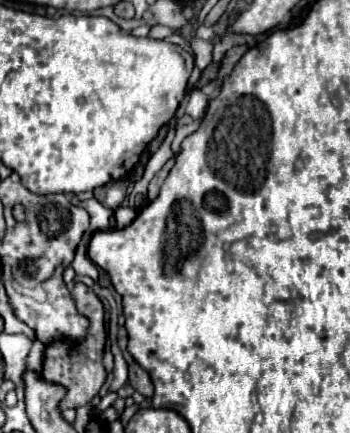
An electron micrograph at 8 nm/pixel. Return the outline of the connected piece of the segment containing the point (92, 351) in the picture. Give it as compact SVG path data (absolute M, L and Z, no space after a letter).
M84 283L74 285L72 297L76 301L78 311L82 315L86 315L88 321L90 321L88 335L78 345L72 345L70 341L56 341L54 345L46 347L46 359L44 359L44 367L42 367L42 377L48 383L58 383L66 389L66 395L60 401L60 409L76 409L76 407L86 405L88 401L92 401L98 395L100 387L106 381L106 371L104 371L104 365L102 365L102 353L104 353L104 345L106 345L102 301Z

